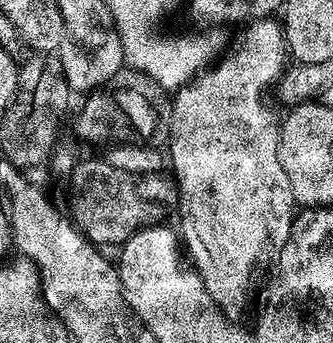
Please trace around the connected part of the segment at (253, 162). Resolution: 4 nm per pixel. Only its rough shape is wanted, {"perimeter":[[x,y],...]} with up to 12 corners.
{"perimeter":[[255,18],[169,104],[177,232],[235,322],[297,215]]}

